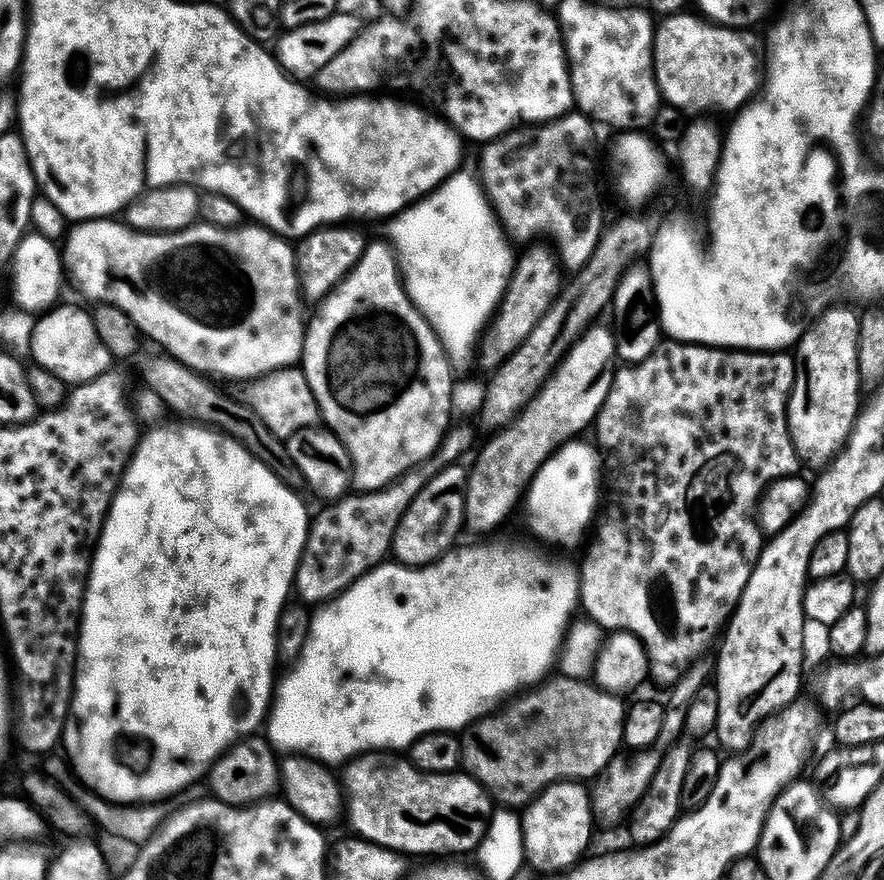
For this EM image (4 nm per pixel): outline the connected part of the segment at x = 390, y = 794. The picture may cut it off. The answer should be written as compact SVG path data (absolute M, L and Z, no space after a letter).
M365 754L357 756L355 760L351 761L343 769L342 775L342 791L346 801L346 820L352 823L352 828L357 837L368 841L369 844L377 844L380 848L390 848L393 852L407 854L412 856L440 856L443 852L472 852L475 853L479 849L480 844L484 840L484 835L488 832L488 823L492 821L492 813L494 811L494 801L488 795L488 791L478 783L477 780L472 779L467 774L453 774L447 776L446 774L430 774L415 768L411 759L404 758L399 760L399 755L396 754Z

